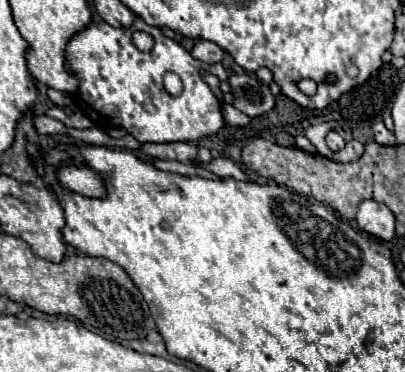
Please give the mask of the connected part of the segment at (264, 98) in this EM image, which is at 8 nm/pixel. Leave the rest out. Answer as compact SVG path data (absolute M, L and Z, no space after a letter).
M233 74L229 84L235 96L235 108L245 112L249 118L261 116L275 106L275 98L269 92L269 86L261 84L255 76Z

